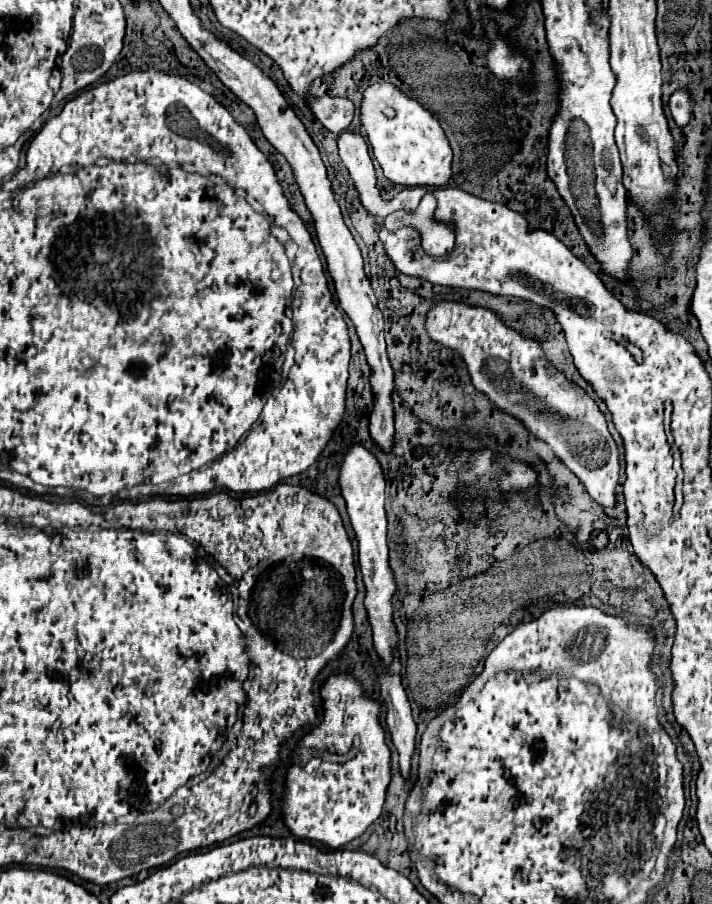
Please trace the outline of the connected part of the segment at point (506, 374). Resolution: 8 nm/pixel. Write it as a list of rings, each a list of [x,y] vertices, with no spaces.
[[[438,302],[426,318],[426,332],[432,340],[454,348],[466,362],[472,384],[500,412],[520,420],[526,430],[544,440],[556,458],[572,470],[586,486],[588,494],[602,506],[616,504],[618,448],[608,432],[606,418],[594,400],[566,376],[562,376],[544,356],[540,344],[530,336],[520,336],[486,310],[458,302]]]

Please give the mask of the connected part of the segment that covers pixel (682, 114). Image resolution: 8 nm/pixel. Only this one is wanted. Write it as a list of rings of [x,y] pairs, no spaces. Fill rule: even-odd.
[[[680,88],[670,96],[670,110],[672,110],[672,116],[674,116],[676,124],[684,126],[684,122],[690,120],[690,116],[692,116],[692,98],[690,98],[688,88]]]

